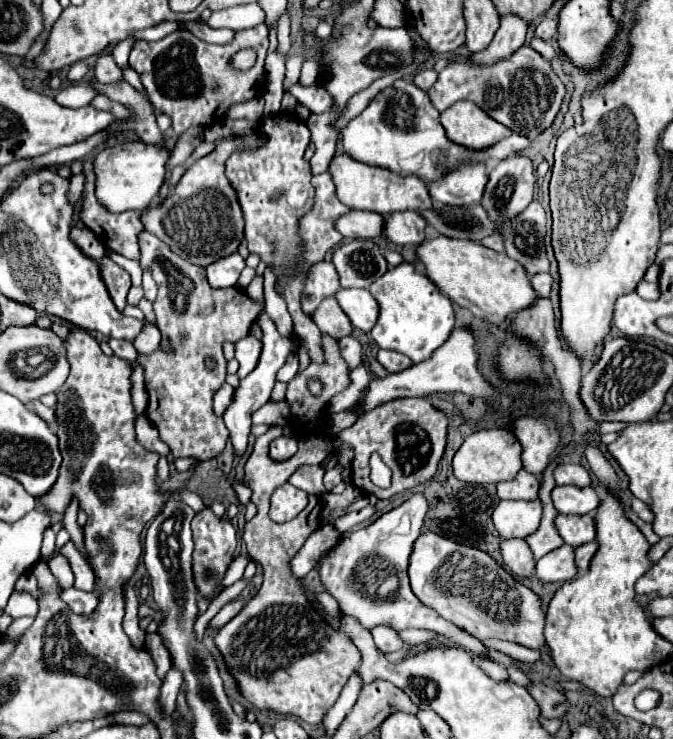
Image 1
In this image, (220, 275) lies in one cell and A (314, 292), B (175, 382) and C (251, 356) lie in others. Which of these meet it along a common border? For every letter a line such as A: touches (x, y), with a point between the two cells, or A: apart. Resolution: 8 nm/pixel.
A: apart
B: touches (216, 287)
C: apart

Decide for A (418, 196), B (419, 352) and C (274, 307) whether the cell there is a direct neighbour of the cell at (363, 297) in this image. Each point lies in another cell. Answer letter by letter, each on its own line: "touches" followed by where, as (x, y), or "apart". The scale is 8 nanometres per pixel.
A: apart
B: touches (378, 309)
C: apart

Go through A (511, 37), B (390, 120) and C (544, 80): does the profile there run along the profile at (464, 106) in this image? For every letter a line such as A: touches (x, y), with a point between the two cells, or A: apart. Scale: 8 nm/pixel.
A: apart
B: touches (465, 145)
C: touches (481, 109)

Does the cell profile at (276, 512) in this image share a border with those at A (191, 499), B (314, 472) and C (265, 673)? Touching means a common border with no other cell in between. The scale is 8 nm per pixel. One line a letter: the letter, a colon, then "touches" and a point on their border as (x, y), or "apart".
A: apart
B: touches (299, 488)
C: touches (289, 519)

